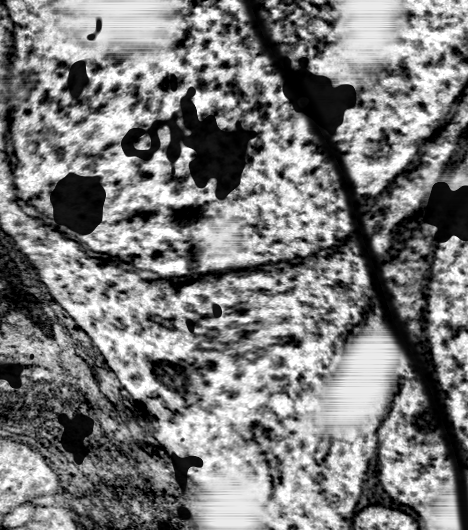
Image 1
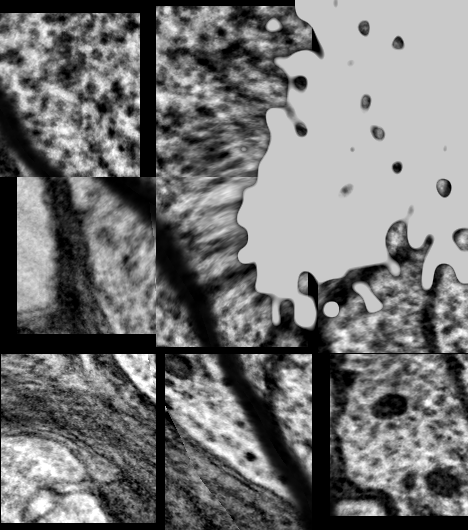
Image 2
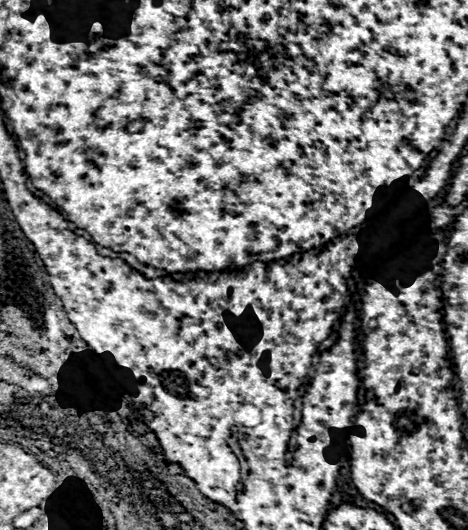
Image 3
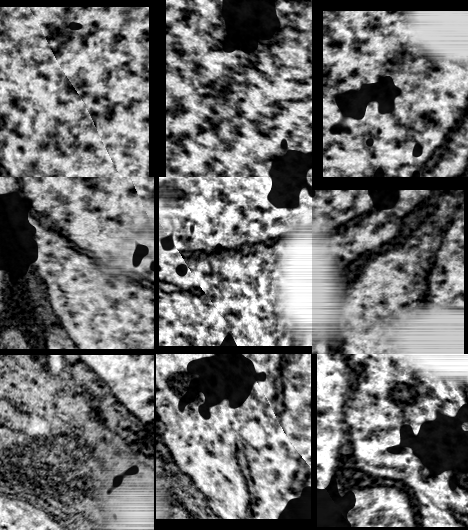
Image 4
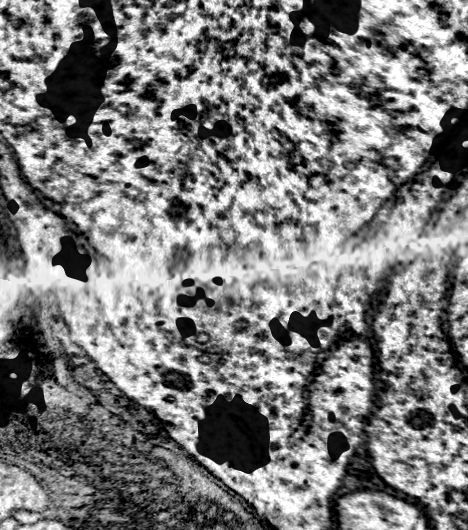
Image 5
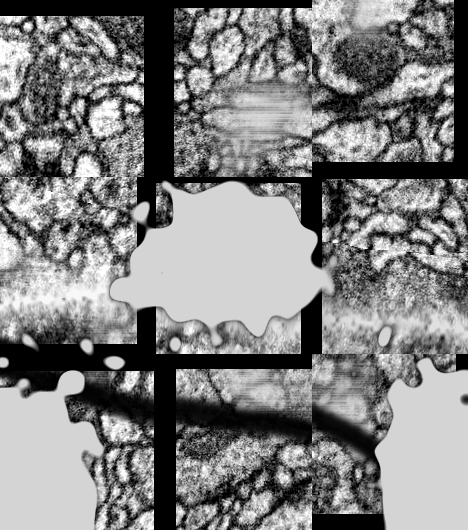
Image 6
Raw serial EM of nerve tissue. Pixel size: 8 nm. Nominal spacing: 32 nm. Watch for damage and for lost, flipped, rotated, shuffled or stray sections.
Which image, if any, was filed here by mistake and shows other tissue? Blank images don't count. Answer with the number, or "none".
6

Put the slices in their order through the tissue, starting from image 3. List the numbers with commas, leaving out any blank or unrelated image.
3, 4, 1, 2, 5

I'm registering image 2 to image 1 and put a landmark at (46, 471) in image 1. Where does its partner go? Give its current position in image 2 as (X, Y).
(75, 461)

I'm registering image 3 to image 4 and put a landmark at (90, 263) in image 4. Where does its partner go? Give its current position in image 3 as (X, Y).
(85, 247)

